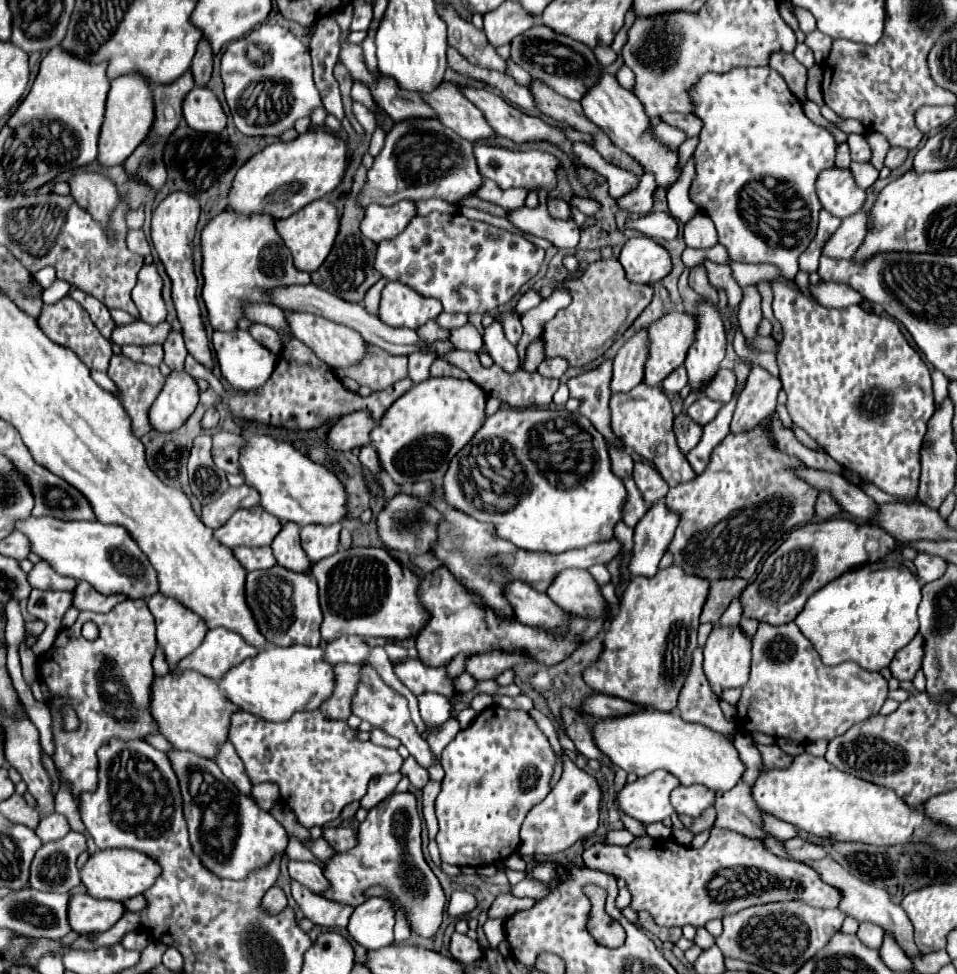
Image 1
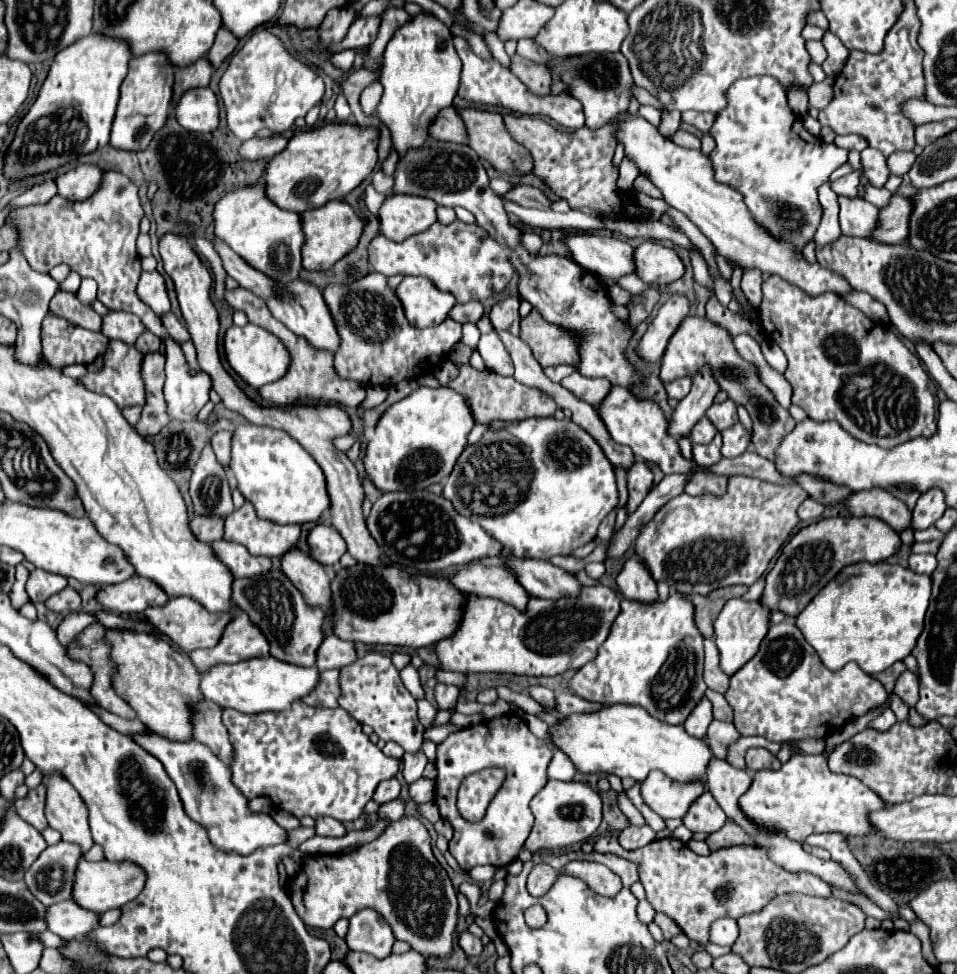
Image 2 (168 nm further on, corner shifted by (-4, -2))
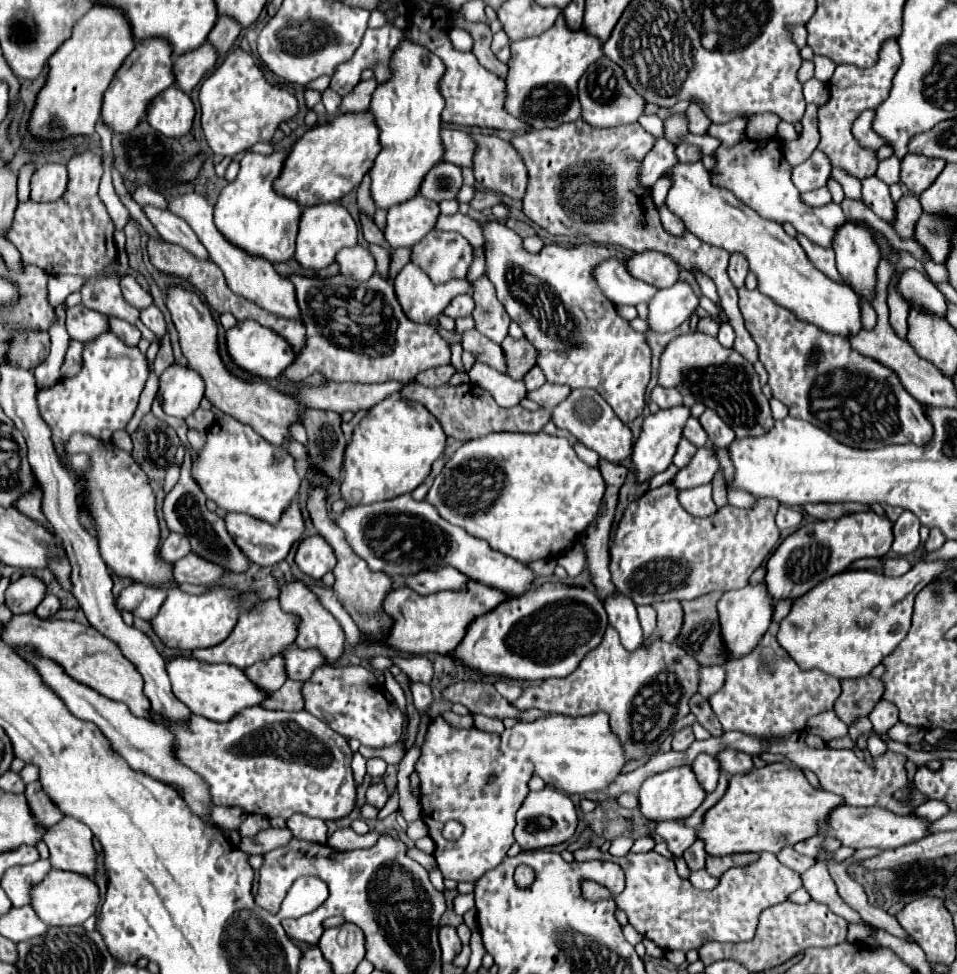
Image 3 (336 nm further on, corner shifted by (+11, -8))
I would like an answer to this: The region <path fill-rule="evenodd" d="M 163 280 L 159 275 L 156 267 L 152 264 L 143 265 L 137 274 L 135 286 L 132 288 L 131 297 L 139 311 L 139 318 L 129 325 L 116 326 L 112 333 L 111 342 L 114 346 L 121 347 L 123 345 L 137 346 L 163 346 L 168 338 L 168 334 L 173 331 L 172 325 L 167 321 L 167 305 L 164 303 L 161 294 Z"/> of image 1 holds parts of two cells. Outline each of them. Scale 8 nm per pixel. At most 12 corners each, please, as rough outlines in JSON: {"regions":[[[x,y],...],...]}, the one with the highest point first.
{"regions":[[[152,264],[137,274],[131,297],[139,320],[167,320],[163,280]],[[136,319],[116,326],[111,342],[163,346],[172,325]]]}

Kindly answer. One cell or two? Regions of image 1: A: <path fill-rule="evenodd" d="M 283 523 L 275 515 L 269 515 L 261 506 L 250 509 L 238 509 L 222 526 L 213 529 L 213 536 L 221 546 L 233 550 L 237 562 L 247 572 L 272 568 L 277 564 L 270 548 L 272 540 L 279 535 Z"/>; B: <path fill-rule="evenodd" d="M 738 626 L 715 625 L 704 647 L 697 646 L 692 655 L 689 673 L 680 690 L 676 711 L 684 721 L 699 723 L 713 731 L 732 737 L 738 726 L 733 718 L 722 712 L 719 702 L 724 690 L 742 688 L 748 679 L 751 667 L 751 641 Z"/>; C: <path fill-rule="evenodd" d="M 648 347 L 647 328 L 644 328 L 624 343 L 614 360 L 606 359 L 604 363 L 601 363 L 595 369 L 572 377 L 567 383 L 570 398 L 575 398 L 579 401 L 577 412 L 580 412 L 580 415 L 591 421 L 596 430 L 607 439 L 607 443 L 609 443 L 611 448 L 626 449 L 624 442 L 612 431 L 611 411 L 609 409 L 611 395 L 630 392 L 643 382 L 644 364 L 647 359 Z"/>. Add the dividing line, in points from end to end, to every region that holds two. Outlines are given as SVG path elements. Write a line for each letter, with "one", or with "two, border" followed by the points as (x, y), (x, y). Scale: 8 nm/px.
A: two, border (269, 546), (267, 544), (259, 546), (241, 545), (233, 550)
B: two, border (703, 648), (702, 671), (711, 692), (719, 701)
C: two, border (613, 360), (612, 373), (608, 384), (608, 390), (611, 394)

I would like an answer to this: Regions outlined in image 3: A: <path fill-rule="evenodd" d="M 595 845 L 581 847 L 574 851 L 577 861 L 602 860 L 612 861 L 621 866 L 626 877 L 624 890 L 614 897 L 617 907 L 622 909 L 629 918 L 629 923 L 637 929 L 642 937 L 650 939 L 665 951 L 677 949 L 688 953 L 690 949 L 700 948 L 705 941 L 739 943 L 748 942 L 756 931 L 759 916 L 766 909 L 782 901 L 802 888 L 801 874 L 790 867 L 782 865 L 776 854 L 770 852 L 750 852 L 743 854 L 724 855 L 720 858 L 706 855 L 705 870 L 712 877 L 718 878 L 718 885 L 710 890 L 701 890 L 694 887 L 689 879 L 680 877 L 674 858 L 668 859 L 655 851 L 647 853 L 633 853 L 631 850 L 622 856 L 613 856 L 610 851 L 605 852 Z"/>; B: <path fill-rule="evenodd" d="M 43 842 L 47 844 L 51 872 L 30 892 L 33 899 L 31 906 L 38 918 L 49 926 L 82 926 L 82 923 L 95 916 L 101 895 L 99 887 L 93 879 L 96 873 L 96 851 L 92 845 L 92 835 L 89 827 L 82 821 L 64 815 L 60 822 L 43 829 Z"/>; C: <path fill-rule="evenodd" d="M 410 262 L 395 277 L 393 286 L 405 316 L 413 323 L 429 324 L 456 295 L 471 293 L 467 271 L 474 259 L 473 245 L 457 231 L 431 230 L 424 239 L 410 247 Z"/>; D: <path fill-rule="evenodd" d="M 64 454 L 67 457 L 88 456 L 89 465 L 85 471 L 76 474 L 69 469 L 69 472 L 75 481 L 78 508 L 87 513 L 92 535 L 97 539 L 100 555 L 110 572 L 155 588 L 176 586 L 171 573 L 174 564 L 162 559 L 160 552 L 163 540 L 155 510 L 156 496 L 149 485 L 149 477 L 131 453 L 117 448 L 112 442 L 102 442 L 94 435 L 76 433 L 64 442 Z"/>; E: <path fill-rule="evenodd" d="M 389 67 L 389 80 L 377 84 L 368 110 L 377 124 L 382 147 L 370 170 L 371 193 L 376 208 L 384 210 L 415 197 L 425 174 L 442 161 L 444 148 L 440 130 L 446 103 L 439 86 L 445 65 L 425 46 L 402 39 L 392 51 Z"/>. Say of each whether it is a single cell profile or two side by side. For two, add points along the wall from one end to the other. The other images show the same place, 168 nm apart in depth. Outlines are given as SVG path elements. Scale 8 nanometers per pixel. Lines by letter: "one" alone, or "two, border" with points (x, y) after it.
A: two, border (760, 852), (755, 861), (745, 865), (730, 866), (717, 877)
B: two, border (52, 868), (71, 870), (80, 874), (87, 874), (92, 878)
C: two, border (410, 262), (415, 263), (434, 283), (442, 284), (452, 278), (467, 281)
D: one
E: one

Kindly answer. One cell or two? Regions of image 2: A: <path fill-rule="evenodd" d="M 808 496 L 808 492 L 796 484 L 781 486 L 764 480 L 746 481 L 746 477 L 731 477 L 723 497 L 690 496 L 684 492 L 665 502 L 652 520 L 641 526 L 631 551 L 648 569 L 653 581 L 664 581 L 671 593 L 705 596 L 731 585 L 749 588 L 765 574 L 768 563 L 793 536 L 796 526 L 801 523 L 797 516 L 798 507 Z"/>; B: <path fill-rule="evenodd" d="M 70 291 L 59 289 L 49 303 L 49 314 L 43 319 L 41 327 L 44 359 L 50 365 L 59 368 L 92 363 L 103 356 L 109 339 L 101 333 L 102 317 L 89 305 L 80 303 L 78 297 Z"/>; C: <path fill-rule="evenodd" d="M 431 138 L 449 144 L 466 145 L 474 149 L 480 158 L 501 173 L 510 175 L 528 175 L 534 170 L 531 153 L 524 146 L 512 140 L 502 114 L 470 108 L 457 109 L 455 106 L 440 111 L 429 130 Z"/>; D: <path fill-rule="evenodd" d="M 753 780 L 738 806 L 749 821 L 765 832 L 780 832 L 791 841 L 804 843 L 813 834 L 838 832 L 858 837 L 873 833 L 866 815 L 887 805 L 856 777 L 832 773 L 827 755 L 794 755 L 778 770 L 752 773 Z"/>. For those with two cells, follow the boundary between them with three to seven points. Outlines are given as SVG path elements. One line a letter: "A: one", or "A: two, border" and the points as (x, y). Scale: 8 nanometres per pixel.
A: one
B: two, border (49, 314), (59, 316), (71, 324), (100, 332)
C: two, border (458, 109), (456, 111), (466, 125), (469, 145)
D: one

